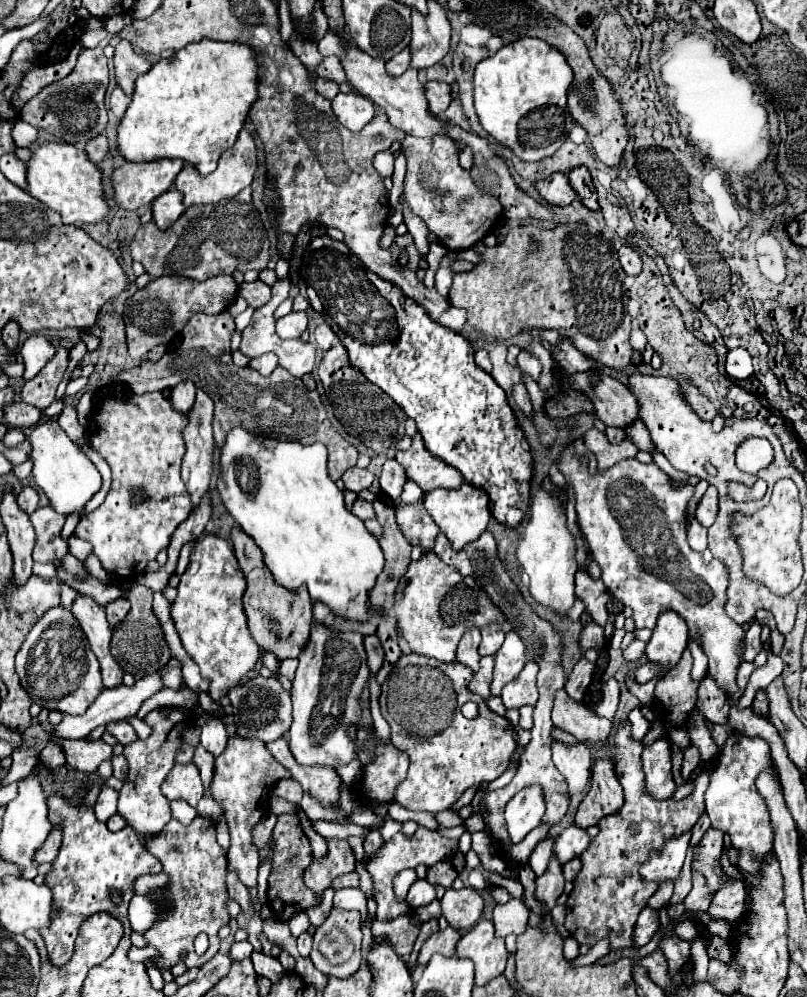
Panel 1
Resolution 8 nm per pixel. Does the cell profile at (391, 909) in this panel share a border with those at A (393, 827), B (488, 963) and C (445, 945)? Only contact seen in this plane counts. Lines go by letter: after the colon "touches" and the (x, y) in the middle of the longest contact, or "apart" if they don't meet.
A: touches (393, 836)
B: apart
C: apart

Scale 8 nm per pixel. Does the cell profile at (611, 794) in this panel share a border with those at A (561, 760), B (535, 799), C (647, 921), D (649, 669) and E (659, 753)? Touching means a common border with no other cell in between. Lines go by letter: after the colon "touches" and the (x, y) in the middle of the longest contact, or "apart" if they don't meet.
A: touches (590, 774)
B: apart
C: apart
D: apart
E: apart

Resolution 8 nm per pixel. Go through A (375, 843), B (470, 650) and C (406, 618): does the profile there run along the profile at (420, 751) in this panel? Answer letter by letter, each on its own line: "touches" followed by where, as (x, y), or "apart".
A: apart
B: touches (465, 666)
C: touches (443, 662)

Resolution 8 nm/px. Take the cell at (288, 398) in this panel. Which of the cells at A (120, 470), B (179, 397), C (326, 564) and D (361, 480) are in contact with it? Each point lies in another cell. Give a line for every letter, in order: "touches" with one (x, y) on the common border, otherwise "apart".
A: touches (150, 391)
B: touches (184, 380)
C: touches (284, 440)
D: touches (346, 470)

